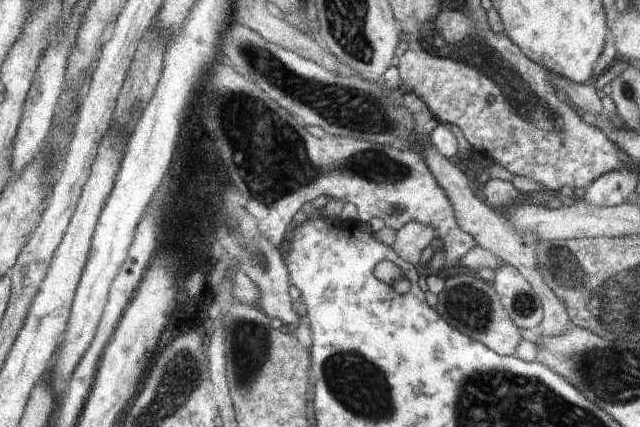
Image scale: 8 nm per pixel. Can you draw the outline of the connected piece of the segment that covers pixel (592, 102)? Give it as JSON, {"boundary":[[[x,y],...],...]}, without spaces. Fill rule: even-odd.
{"boundary":[[[561,76],[555,78],[555,86],[567,94],[567,98],[575,104],[575,108],[583,114],[585,120],[593,121],[597,118],[597,114],[602,112],[603,105],[595,93],[595,88],[583,83],[574,83]]]}

